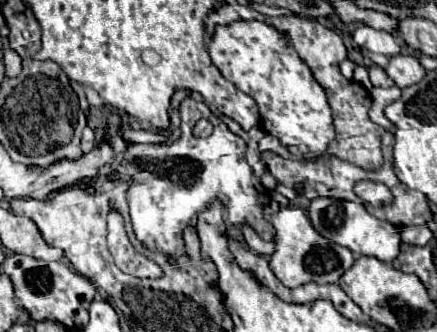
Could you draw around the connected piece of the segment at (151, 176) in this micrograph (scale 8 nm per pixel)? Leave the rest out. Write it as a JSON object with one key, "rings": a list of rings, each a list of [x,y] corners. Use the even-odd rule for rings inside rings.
{"rings":[[[195,97],[185,99],[181,103],[181,139],[177,143],[171,147],[133,143],[123,153],[121,165],[135,181],[127,193],[135,237],[149,249],[159,249],[167,255],[179,257],[183,253],[181,233],[189,225],[191,217],[203,211],[207,203],[221,201],[225,205],[227,223],[247,223],[259,233],[261,239],[271,241],[275,237],[275,229],[263,217],[267,189],[249,167],[245,151],[245,141],[221,119],[217,119],[203,101]],[[203,117],[213,123],[213,133],[207,137],[211,141],[203,141],[201,137],[193,135],[195,123]]]}

